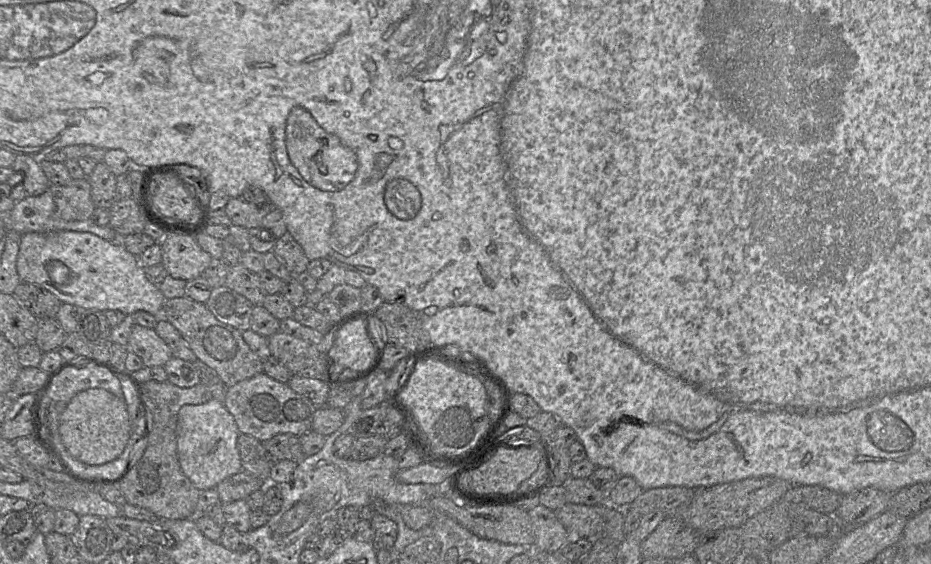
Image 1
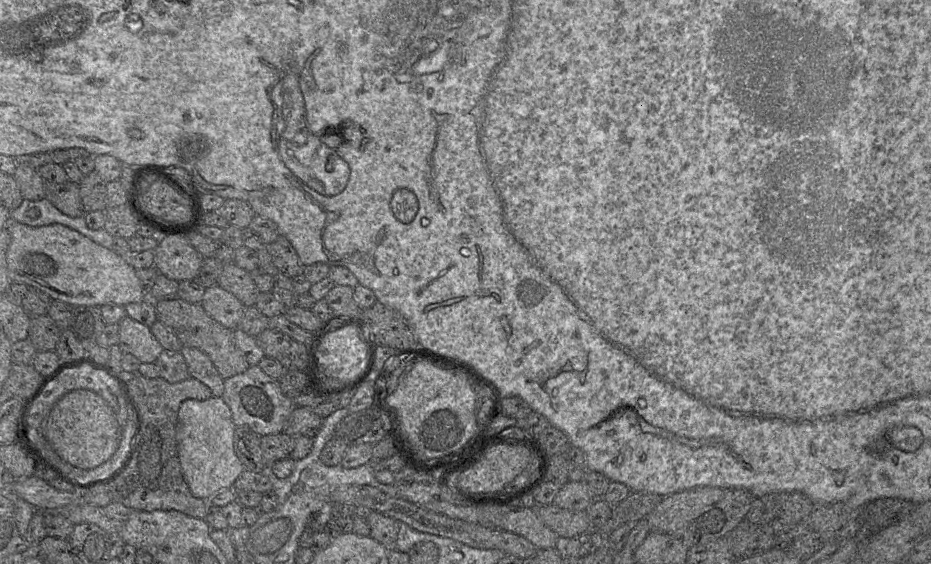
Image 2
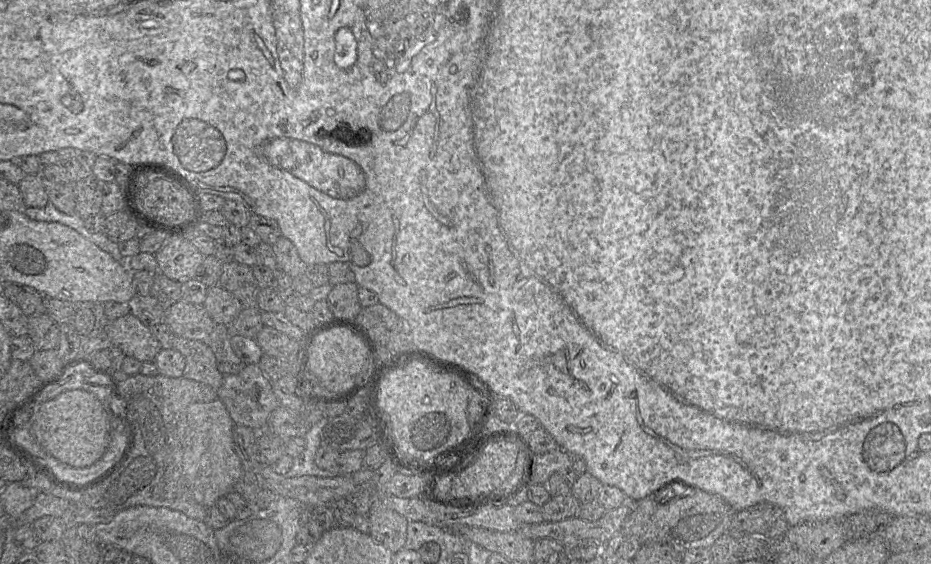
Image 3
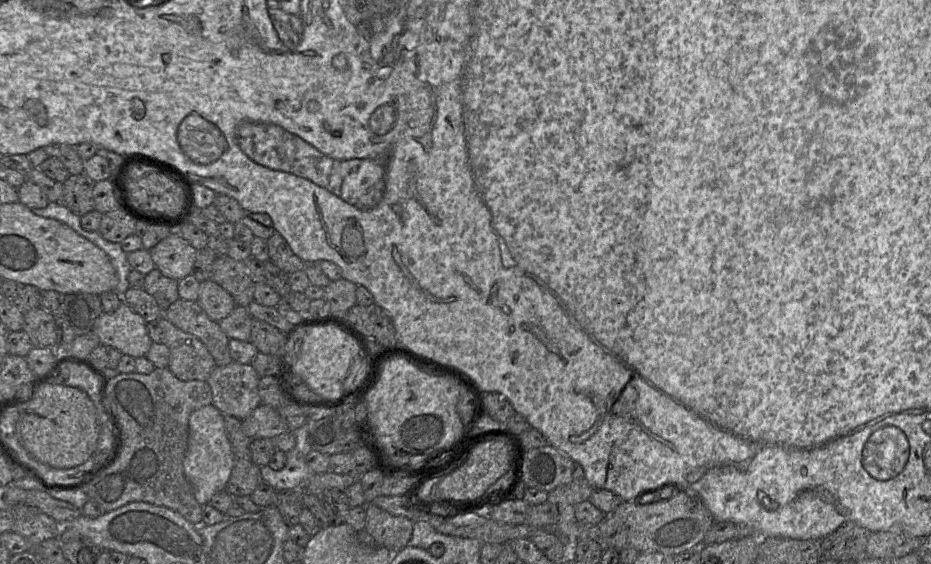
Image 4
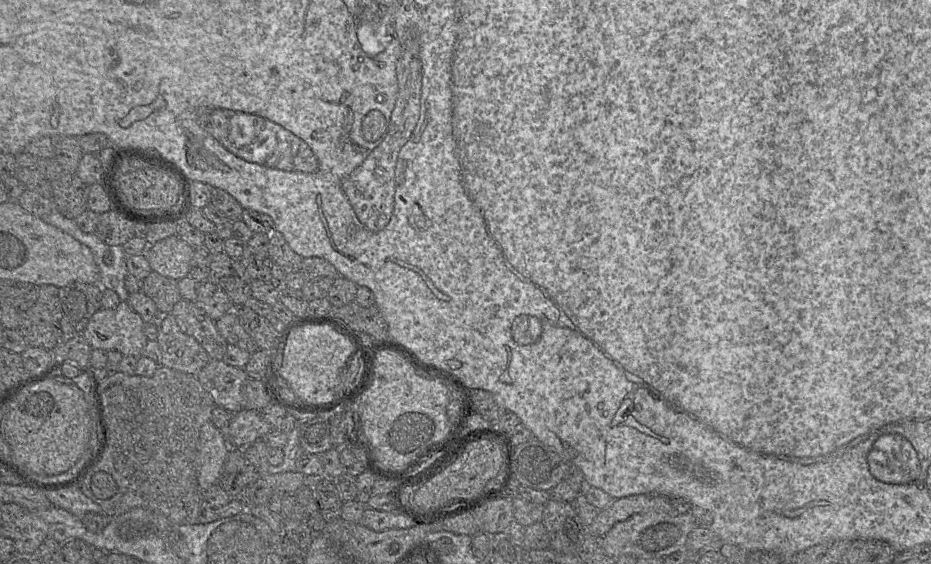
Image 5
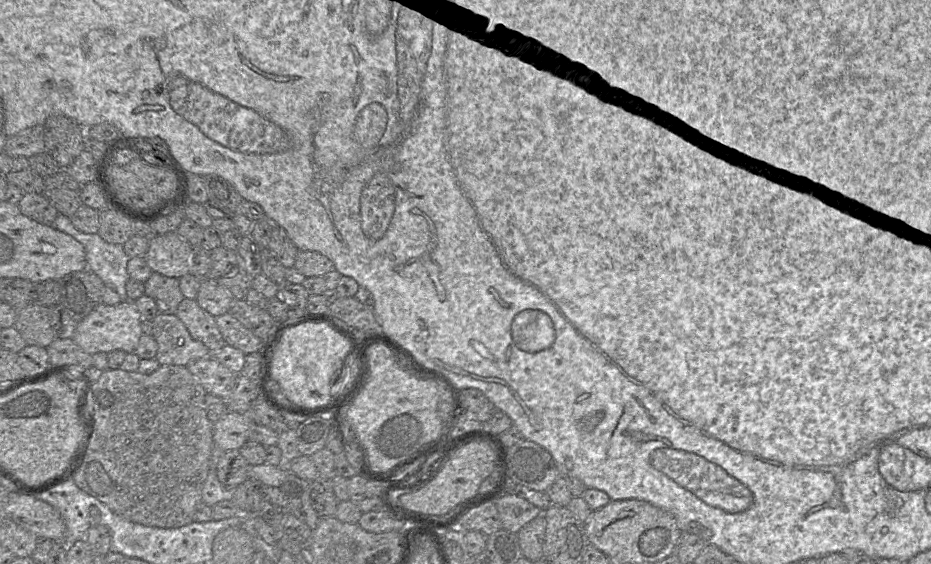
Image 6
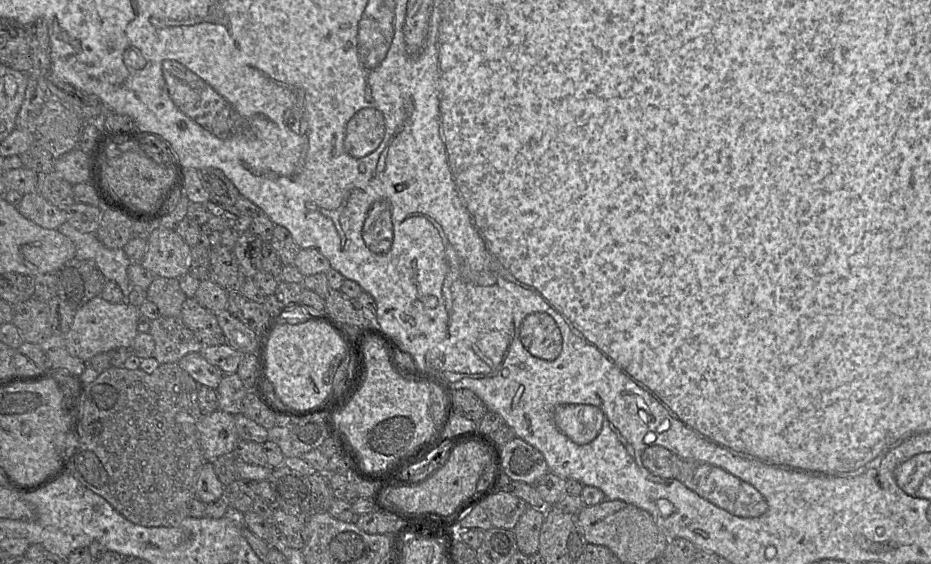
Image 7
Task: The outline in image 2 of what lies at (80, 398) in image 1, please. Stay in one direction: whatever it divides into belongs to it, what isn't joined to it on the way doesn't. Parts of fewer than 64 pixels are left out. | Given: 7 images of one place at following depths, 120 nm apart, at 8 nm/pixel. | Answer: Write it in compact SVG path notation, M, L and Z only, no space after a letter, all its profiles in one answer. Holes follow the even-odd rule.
M76 389L61 397L46 422L46 438L66 462L81 469L93 469L116 452L121 435L114 412L105 399L89 389Z

